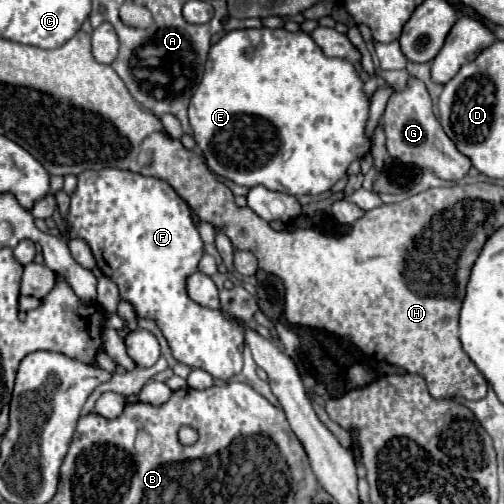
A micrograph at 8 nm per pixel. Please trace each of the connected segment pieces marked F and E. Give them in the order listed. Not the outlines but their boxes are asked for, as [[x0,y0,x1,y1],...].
[[66,168,242,382],[188,28,370,196]]

